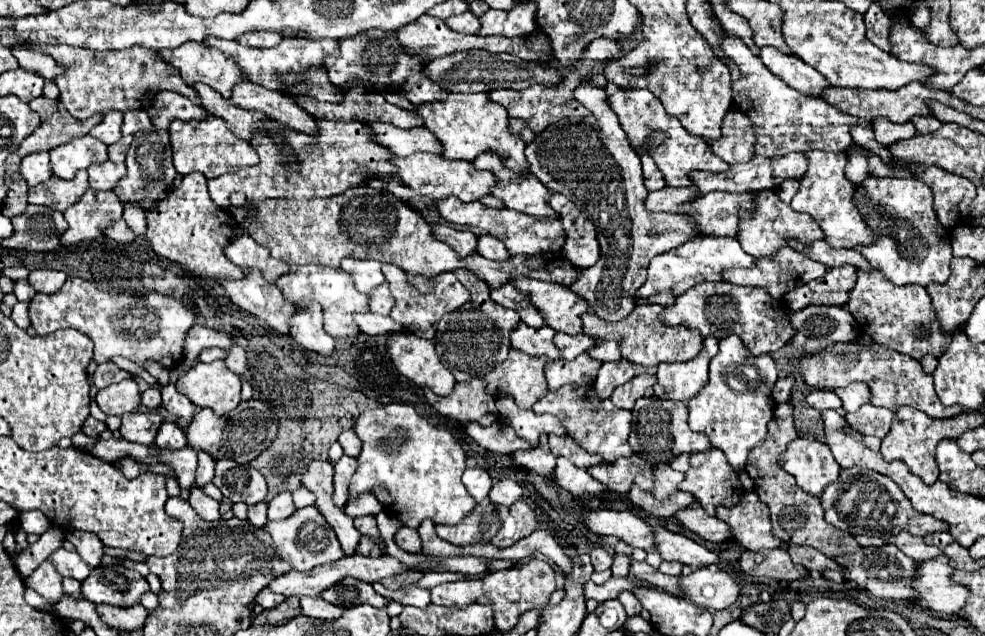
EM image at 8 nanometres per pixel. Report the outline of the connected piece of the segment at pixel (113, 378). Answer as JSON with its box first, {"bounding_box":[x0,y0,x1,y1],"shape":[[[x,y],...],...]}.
{"bounding_box":[92,362,136,388],"shape":[[[106,362],[106,364],[100,364],[98,370],[94,372],[92,376],[92,382],[98,386],[98,388],[106,388],[110,384],[116,384],[120,380],[126,380],[126,378],[136,378],[136,374],[130,374],[122,368],[118,368],[116,364],[112,362]]]}

